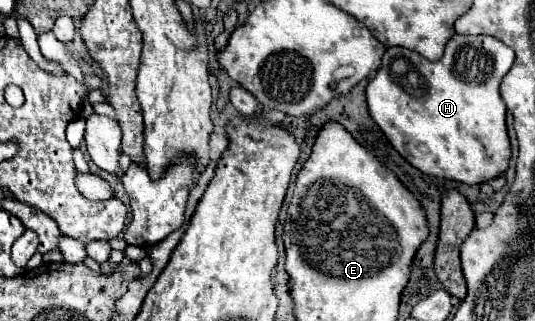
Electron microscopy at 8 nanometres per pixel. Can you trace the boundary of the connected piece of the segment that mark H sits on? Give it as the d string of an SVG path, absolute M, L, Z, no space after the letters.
M454 35L440 61L426 61L416 51L404 47L388 47L382 67L368 83L368 109L380 125L392 147L416 169L426 175L454 179L476 185L486 183L508 169L510 141L506 133L506 105L500 97L500 81L514 63L514 51L494 37Z

